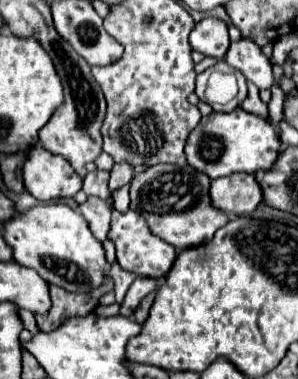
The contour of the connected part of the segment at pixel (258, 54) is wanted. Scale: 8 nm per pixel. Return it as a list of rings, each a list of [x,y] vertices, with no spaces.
[[[242,38],[238,42],[232,42],[226,52],[226,62],[232,68],[240,70],[246,76],[246,80],[254,82],[260,90],[270,89],[274,85],[270,58],[266,58],[260,46],[252,40]]]

